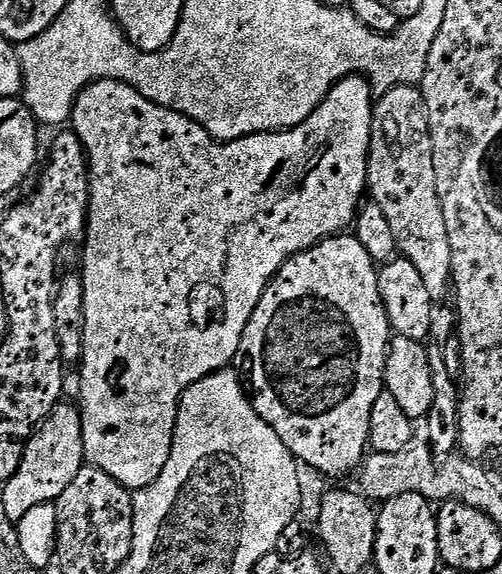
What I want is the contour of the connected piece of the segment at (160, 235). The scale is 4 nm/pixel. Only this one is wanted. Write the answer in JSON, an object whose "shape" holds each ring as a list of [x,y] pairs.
{"shape":[[[343,78],[329,91],[320,108],[309,114],[306,122],[282,131],[265,131],[263,134],[220,142],[213,139],[211,130],[203,122],[173,111],[171,107],[159,107],[157,103],[151,103],[128,83],[103,79],[90,83],[79,94],[70,121],[87,155],[88,210],[86,234],[82,240],[85,333],[83,360],[78,367],[78,407],[84,420],[84,458],[91,466],[100,467],[133,493],[158,481],[170,457],[180,398],[186,389],[208,375],[225,370],[231,364],[228,362],[236,359],[242,333],[246,333],[246,325],[273,275],[299,251],[353,226],[362,203],[360,197],[363,194],[365,196],[368,186],[368,150],[372,144],[374,122],[372,99],[374,92],[366,78]]]}

